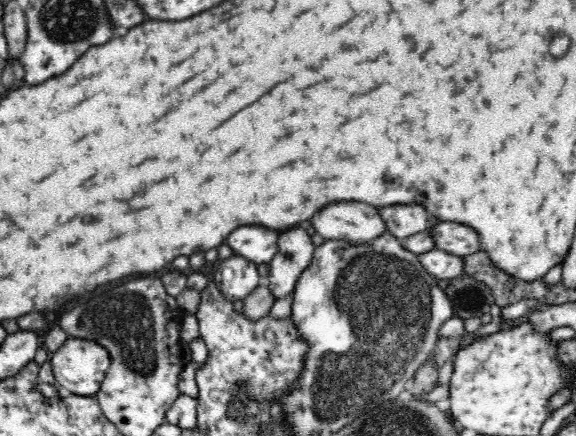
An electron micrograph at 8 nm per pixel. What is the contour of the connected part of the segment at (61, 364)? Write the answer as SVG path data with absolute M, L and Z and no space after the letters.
M69 337L50 355L50 363L56 378L56 385L70 397L94 396L99 392L101 383L111 364L109 351L92 340Z

